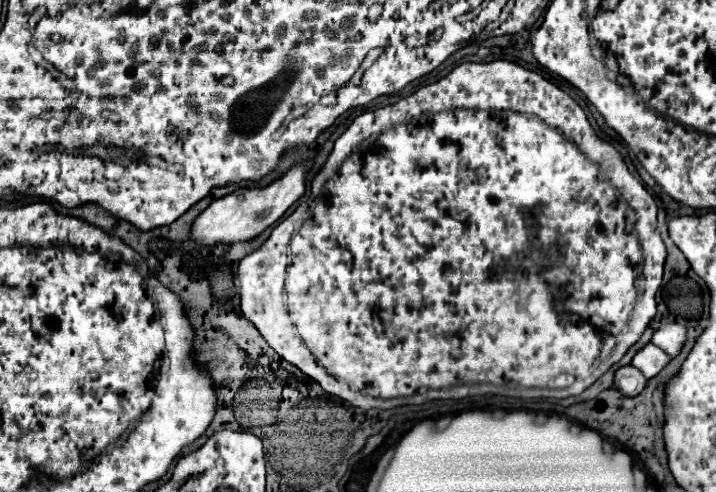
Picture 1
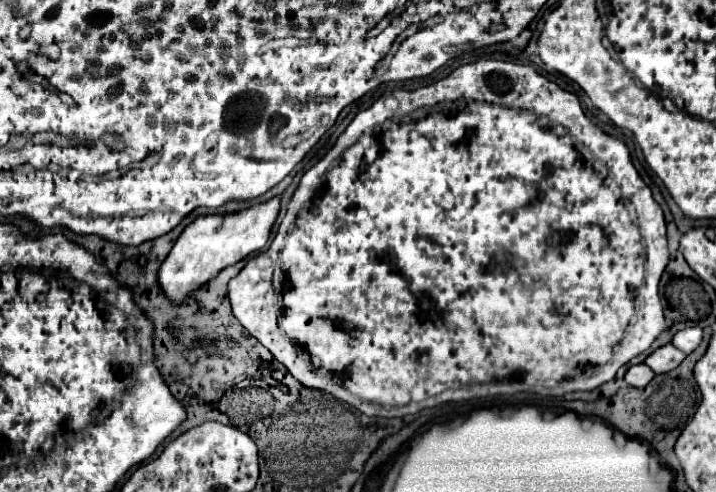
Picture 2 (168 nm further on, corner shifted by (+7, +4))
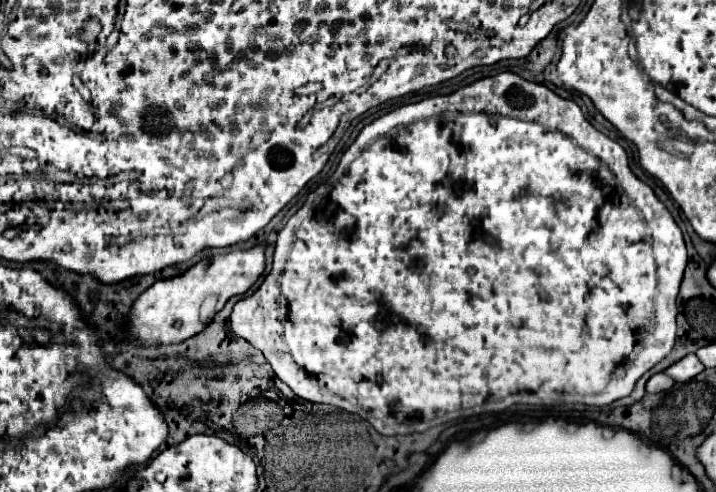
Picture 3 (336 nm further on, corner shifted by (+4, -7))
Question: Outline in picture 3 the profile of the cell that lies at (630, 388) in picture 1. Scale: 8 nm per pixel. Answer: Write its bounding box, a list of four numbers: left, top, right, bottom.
[646,374,676,392]

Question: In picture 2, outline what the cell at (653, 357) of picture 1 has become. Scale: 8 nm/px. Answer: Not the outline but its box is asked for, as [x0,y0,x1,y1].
[643,343,685,373]

